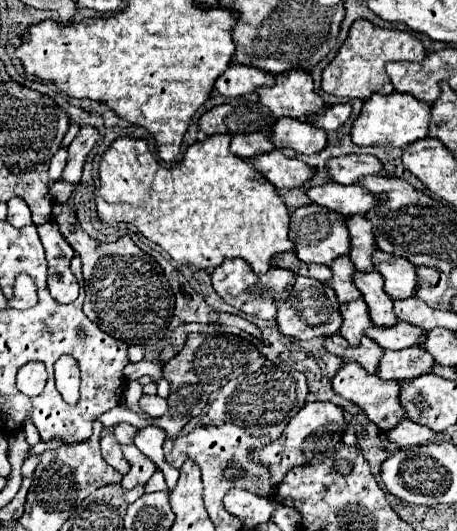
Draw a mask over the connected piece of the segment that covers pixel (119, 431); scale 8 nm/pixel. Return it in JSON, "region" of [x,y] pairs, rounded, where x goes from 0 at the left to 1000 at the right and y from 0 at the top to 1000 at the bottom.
{"region":[[[260,797],[260,800],[252,800],[252,819],[256,819],[256,831],[260,831],[265,838],[287,838],[300,815],[304,815],[304,808],[291,804],[291,800],[282,800],[282,797]]]}

